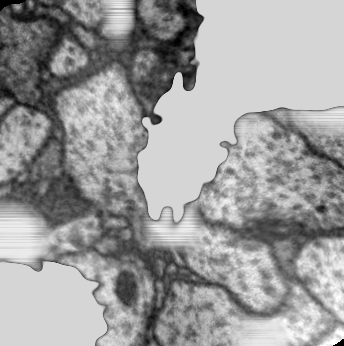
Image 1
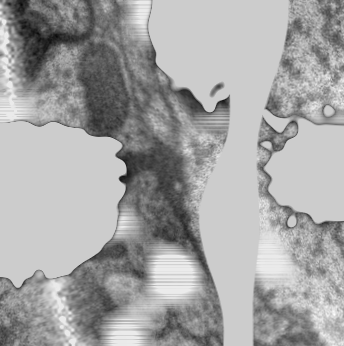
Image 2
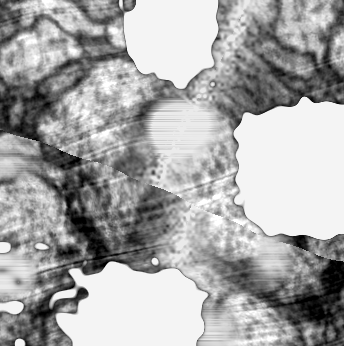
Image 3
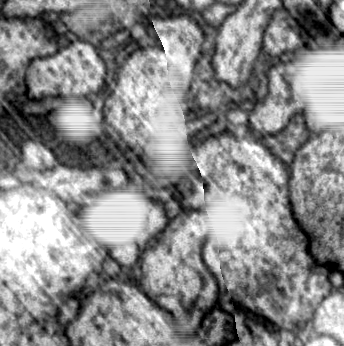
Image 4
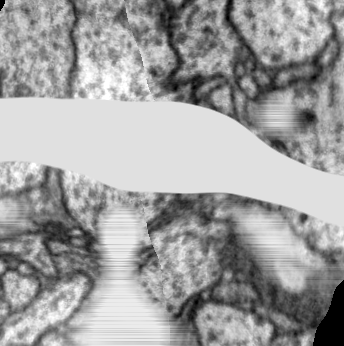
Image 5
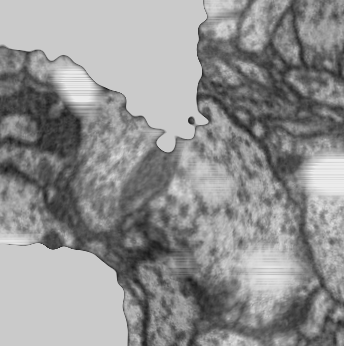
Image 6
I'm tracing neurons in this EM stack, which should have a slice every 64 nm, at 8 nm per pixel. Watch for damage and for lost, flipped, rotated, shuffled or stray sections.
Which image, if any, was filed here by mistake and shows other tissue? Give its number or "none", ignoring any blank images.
2

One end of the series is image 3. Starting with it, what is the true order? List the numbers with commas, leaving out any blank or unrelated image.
3, 6, 1, 5, 4

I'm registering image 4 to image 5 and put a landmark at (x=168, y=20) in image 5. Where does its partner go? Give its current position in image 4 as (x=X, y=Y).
(x=221, y=297)

